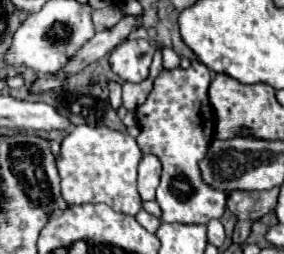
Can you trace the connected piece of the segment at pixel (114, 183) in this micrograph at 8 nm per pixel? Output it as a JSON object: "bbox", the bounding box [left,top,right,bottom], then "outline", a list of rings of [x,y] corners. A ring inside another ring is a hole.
{"bbox":[56,126,142,216],"outline":[[[76,126],[60,144],[56,168],[60,174],[60,188],[68,208],[74,204],[108,204],[116,212],[136,216],[142,210],[142,200],[136,190],[136,170],[142,150],[136,140],[124,132],[108,126]]]}

